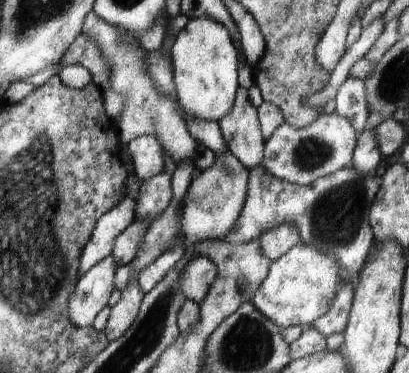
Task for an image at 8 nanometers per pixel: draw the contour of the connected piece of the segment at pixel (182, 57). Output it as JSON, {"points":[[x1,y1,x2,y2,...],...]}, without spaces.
{"points":[[210,17,189,19,170,51,176,97,180,99,182,109,192,119,200,121,218,122,227,116,235,105,239,89,236,83,238,51,230,41,226,25]]}

